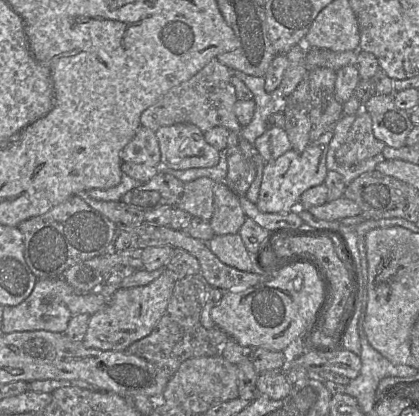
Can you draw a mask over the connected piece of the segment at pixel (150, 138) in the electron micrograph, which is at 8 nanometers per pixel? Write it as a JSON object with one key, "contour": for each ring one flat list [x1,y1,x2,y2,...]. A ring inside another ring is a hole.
{"contour":[[140,126,132,140,120,153,121,162,158,166,160,150,155,132]]}

